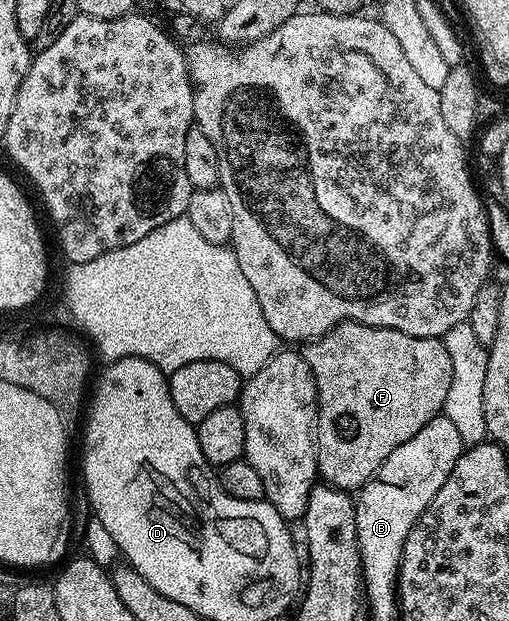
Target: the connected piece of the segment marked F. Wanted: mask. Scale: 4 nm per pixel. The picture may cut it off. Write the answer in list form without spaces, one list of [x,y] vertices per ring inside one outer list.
[[[338,322],[326,334],[308,341],[302,347],[301,357],[306,369],[311,369],[315,390],[319,393],[319,415],[313,425],[318,477],[326,485],[348,492],[362,490],[381,464],[385,464],[389,452],[417,436],[429,420],[440,417],[453,380],[453,360],[449,360],[442,340],[411,336],[393,328],[366,326],[360,322]]]

